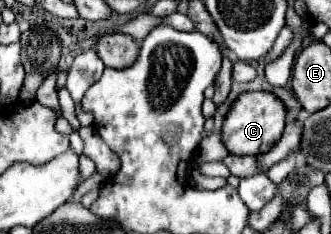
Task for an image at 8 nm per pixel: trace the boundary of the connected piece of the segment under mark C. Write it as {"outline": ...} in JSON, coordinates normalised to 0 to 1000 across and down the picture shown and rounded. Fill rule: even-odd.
{"outline":[[[737,393],[701,444],[677,513],[671,607],[695,658],[731,658],[731,667],[798,658],[846,598],[858,521],[864,521],[864,453],[840,410],[828,410],[822,393]]]}

